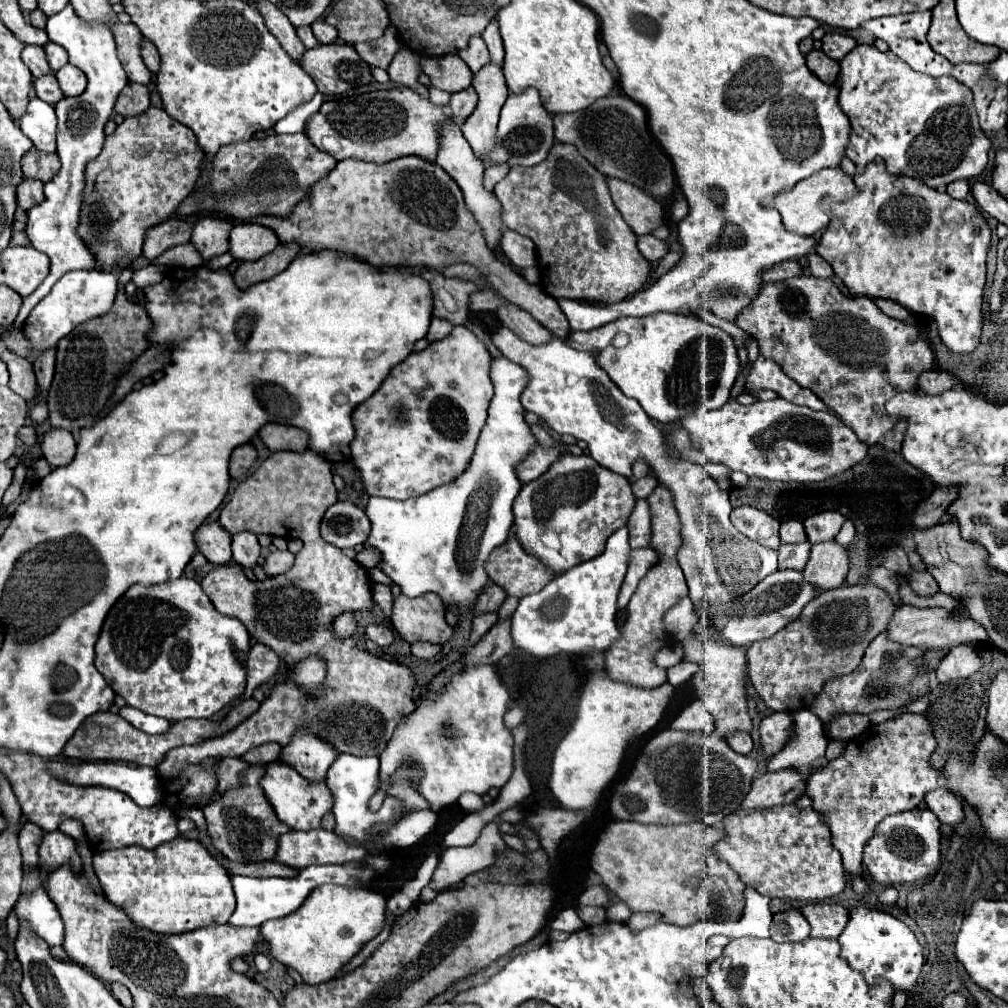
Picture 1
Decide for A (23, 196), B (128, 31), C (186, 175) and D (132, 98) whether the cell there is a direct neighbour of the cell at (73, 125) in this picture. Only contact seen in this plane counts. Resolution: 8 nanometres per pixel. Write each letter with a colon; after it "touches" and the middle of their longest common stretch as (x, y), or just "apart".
A: touches (41, 200)
B: touches (117, 55)
C: touches (80, 206)
D: touches (117, 96)

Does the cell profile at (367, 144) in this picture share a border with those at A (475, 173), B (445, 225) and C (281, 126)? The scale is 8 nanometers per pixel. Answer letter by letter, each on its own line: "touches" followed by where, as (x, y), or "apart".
A: touches (440, 140)
B: touches (387, 161)
C: touches (312, 115)

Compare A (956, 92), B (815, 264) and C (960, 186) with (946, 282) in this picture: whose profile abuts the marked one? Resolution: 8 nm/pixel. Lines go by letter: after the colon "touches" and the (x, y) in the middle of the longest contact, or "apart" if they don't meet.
A: touches (900, 174)
B: touches (825, 261)
C: touches (953, 197)

